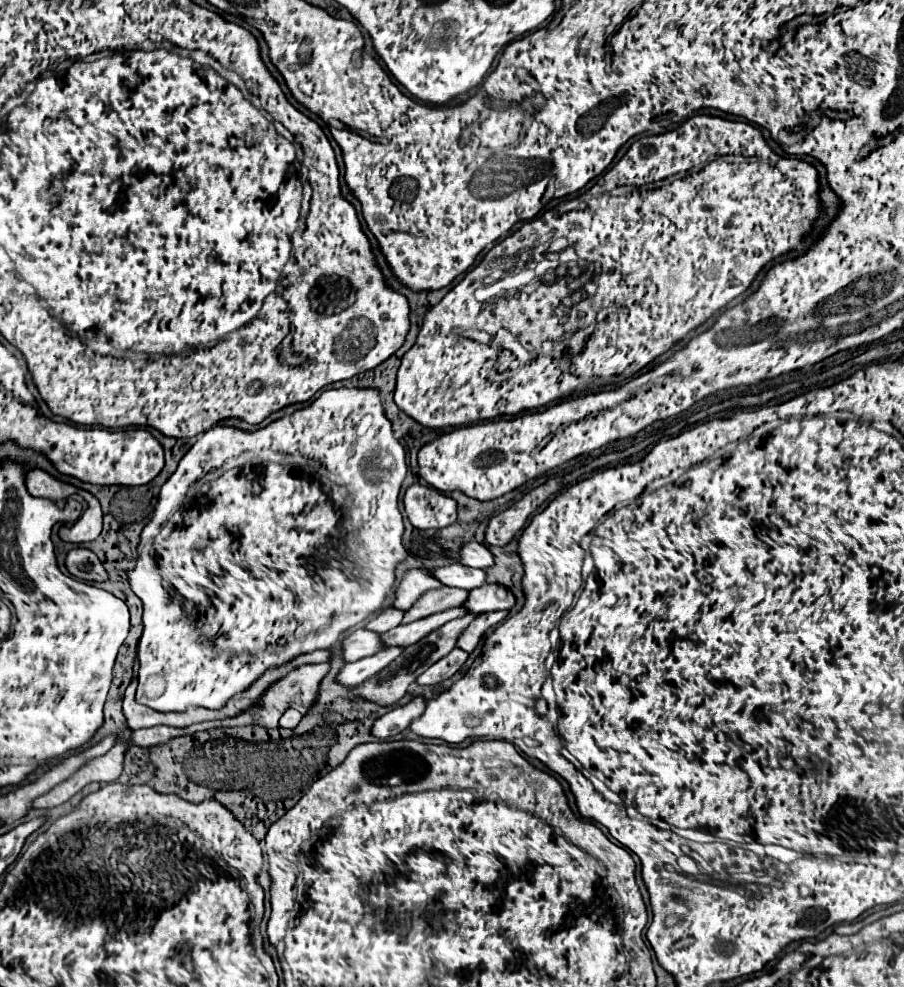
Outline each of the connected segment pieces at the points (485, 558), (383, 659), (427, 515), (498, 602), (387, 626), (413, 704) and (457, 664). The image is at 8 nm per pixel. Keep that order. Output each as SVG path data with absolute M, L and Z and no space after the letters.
M477 540L467 542L467 546L463 546L463 550L461 550L461 564L473 566L473 568L483 568L483 570L491 568L495 564L491 546L487 542L477 542Z
M387 646L387 648L383 648L379 654L367 656L367 658L363 658L363 660L359 660L359 662L345 664L337 678L339 678L341 684L349 684L349 686L363 684L363 682L367 682L369 678L377 676L383 668L387 668L401 652L403 652L401 646Z
M413 484L407 488L403 504L405 516L415 528L445 528L457 522L457 502L435 488Z
M483 584L469 592L467 608L469 612L483 614L491 610L511 610L515 606L515 594L503 584Z
M387 606L387 608L383 608L377 616L373 616L373 618L365 624L365 628L367 628L367 630L377 630L379 634L383 634L383 632L399 626L401 620L403 620L403 614L405 614L403 610L397 610L397 608L393 608L393 606Z
M413 696L407 704L395 706L395 708L391 708L387 714L383 714L383 716L375 722L375 726L373 726L371 732L373 732L377 738L381 738L381 740L391 738L391 736L397 736L399 732L403 732L405 728L409 728L413 720L417 720L417 718L423 714L425 704L427 704L427 700L425 700L423 696Z
M455 648L455 650L449 652L445 658L441 658L439 662L435 662L429 670L425 670L425 672L417 678L417 682L419 682L419 684L439 684L439 682L451 678L451 676L465 664L467 656L469 656L467 652L463 652L461 648Z

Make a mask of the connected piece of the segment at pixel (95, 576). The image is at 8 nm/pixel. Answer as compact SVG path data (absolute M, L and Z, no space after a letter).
M73 548L69 554L67 554L67 570L83 580L83 582L95 582L95 580L107 580L107 572L103 568L103 564L99 562L99 558L89 550L89 548Z

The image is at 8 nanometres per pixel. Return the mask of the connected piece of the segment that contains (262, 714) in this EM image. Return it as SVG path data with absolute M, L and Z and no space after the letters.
M311 664L291 670L263 696L263 706L257 706L257 724L275 724L285 708L295 708L301 714L311 710L311 702L317 700L321 680L327 676L329 664Z

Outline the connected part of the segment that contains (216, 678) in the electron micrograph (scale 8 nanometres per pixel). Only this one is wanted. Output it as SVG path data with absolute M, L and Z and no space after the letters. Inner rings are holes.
M341 386L341 388L333 388L333 390L323 390L321 396L315 398L309 406L299 408L299 410L295 410L293 414L285 414L283 418L273 420L273 422L269 422L265 428L259 428L259 430L253 430L253 432L241 430L241 428L235 428L235 426L221 426L221 424L209 428L209 430L189 448L189 452L181 458L177 470L161 487L157 506L155 506L155 512L153 512L153 518L151 518L151 522L149 522L149 524L143 528L143 532L141 532L141 540L139 540L139 546L137 546L135 568L127 570L127 578L129 578L131 590L133 590L133 592L141 598L141 602L143 602L143 626L145 626L145 628L143 628L143 636L141 636L141 640L139 640L139 662L141 662L141 668L139 668L139 678L137 678L137 680L139 680L139 684L137 684L137 700L139 700L141 704L145 704L145 706L157 710L157 712L183 712L183 710L187 710L187 708L191 708L191 706L203 706L203 708L213 708L213 710L223 708L223 706L229 702L229 698L233 698L235 694L245 692L245 690L247 690L263 672L267 672L269 668L277 668L277 666L281 666L281 664L285 664L285 662L297 658L299 654L307 654L307 652L313 652L313 650L319 650L319 648L331 648L333 644L337 644L337 640L341 638L343 632L347 632L349 628L353 628L353 626L365 622L369 616L377 614L377 612L381 610L381 606L385 604L385 600L389 598L389 594L391 594L391 588L393 588L393 584L395 584L395 568L397 568L397 564L403 562L403 560L409 556L407 548L403 546L405 524L403 524L403 514L401 514L401 510L399 510L399 490L401 490L401 484L403 484L403 480L405 480L405 476L407 476L407 470L409 470L409 466L407 466L407 450L399 444L399 440L397 440L395 434L393 434L393 424L391 424L391 420L389 420L387 414L385 414L383 400L381 400L381 392L379 392L379 390L371 390L371 388L345 388L345 386ZM267 450L275 450L275 452L281 452L281 454L301 454L301 456L305 456L305 458L309 458L309 460L315 460L315 462L319 462L319 464L311 462L311 466L309 466L307 470L301 468L301 466L299 466L299 468L297 468L297 466L287 466L287 464L279 462L277 458L275 458L275 460L265 458ZM337 574L343 576L343 586L337 584L337 578L335 578ZM149 680L161 682L163 690L157 694L157 682L155 682L155 684L149 684Z

